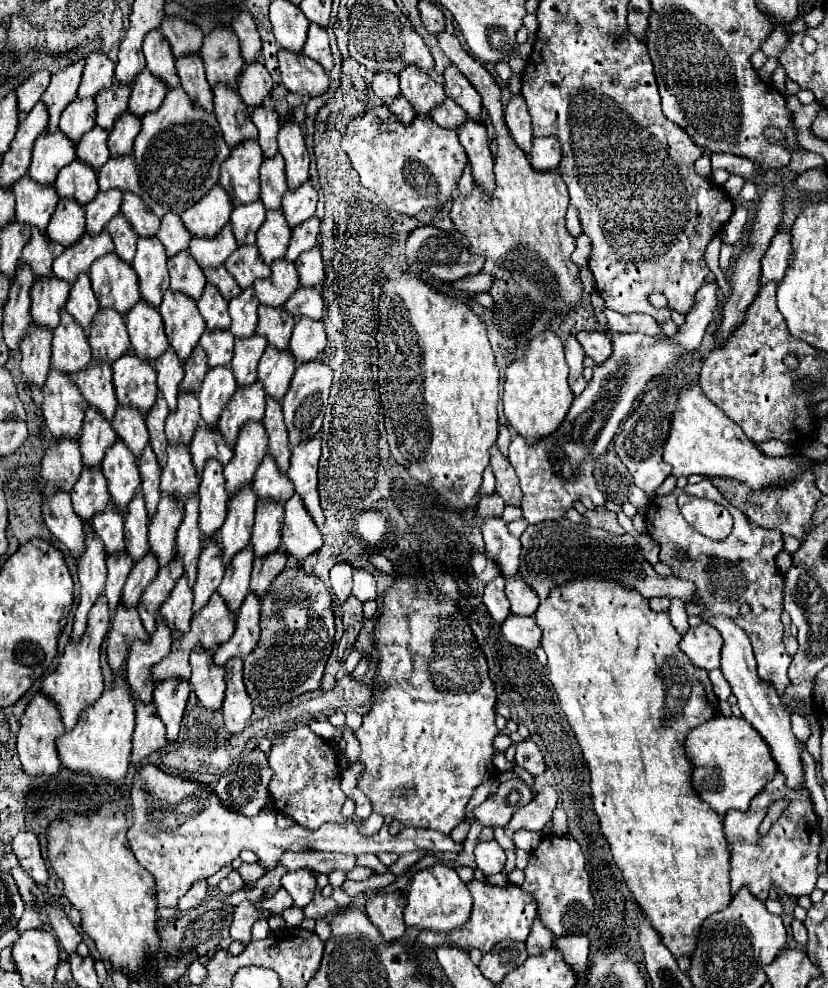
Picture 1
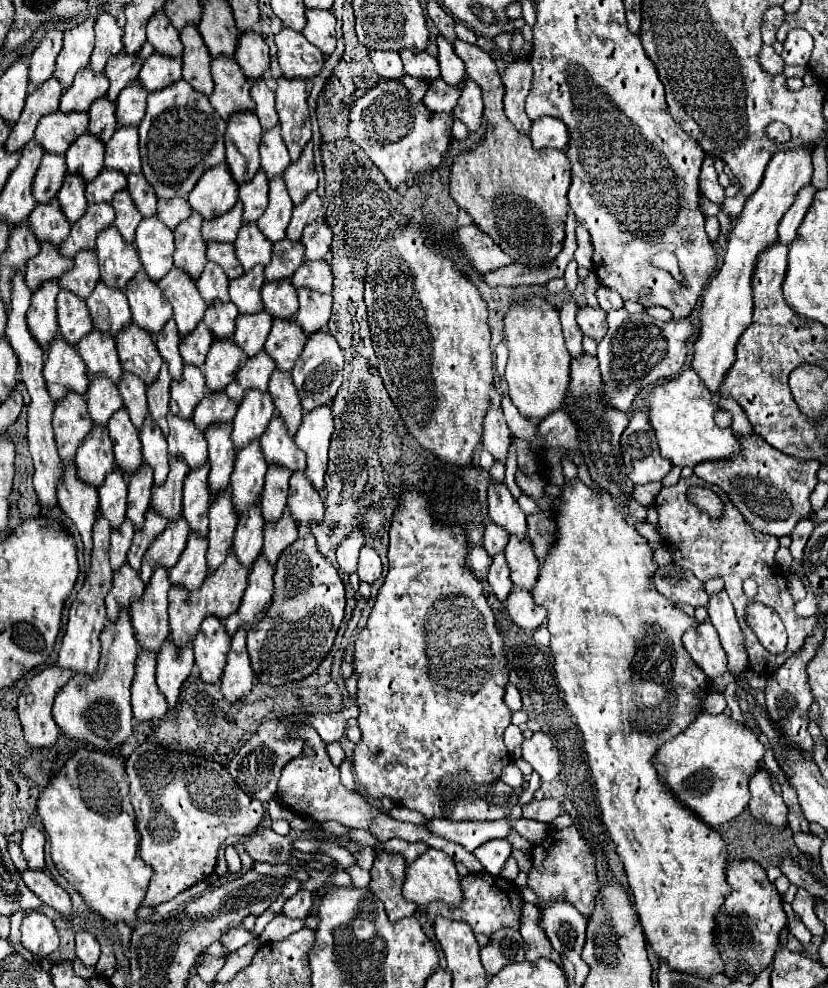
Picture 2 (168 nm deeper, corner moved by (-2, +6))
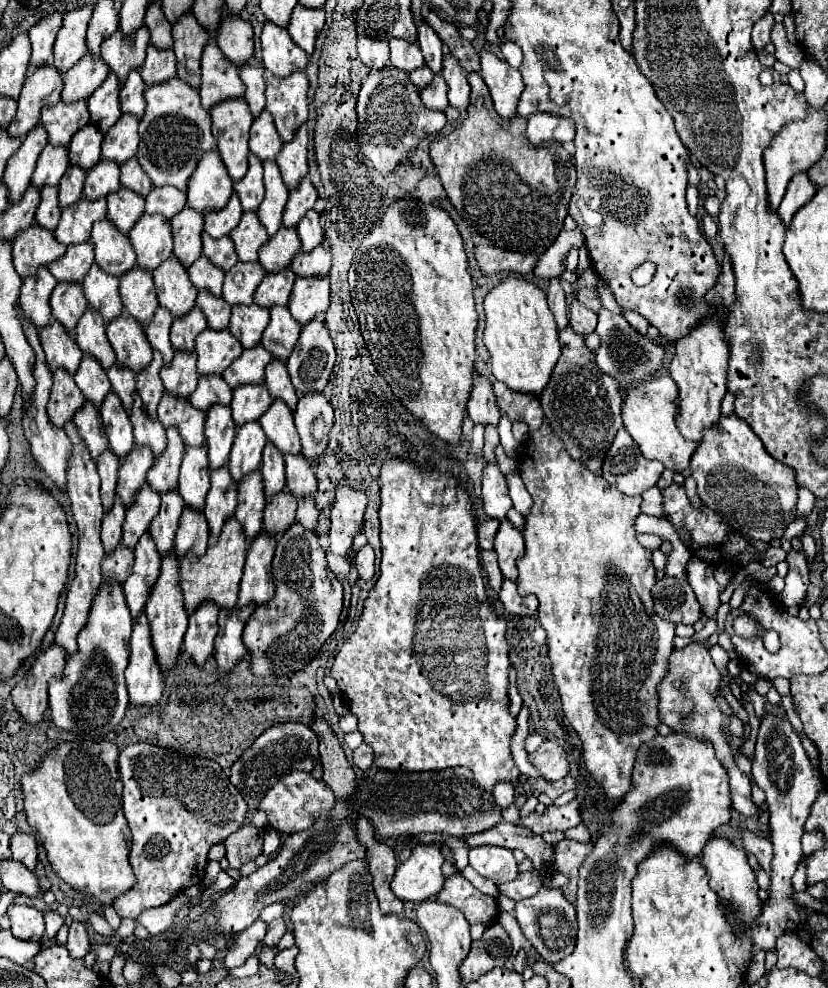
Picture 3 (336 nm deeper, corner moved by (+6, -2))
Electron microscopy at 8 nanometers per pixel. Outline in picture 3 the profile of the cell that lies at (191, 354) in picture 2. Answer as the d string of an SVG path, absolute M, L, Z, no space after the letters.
M193 307L187 315L175 317L171 325L171 343L175 349L181 351L193 351L195 337L207 327L205 315L201 315L199 307Z

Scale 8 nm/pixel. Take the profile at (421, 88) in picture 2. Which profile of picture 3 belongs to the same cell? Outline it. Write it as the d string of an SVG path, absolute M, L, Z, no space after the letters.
M425 65L411 73L411 81L413 81L419 89L427 87L427 83L431 83L431 79L433 79L433 71L429 71L429 67L425 67Z

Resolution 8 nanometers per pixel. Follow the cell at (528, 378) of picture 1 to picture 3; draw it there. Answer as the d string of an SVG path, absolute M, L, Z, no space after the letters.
M507 275L485 297L483 343L491 353L493 375L513 391L539 395L549 383L553 367L561 355L557 323L547 305L547 291L535 283Z

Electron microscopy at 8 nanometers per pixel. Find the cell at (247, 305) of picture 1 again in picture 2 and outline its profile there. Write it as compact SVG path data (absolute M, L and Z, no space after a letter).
M253 267L249 273L241 275L239 279L233 279L229 283L229 295L231 301L237 305L241 315L253 315L263 311L261 303L261 287L265 283L263 267Z

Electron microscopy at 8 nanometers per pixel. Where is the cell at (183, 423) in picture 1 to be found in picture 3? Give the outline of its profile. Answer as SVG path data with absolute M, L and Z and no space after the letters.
M175 351L175 357L169 365L161 367L161 379L165 389L177 397L189 397L197 387L197 357L195 355L181 355Z

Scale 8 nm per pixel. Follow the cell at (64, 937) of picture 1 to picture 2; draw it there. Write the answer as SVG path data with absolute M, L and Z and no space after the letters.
M27 869L21 873L25 885L49 907L53 907L57 913L61 913L63 917L71 919L73 917L73 909L71 909L71 899L67 895L67 891L57 885L49 875L45 875L43 871L33 871Z

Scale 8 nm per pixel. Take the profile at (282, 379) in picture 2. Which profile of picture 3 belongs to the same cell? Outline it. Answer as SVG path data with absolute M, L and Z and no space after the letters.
M273 359L269 363L269 367L265 369L265 383L269 387L271 397L279 397L289 405L289 409L295 409L297 393L291 387L293 383L289 383L289 371L285 367L285 361Z

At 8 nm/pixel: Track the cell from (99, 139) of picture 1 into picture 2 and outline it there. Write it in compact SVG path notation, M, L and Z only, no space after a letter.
M101 97L91 105L91 109L87 113L89 113L87 133L91 133L97 139L103 139L103 143L107 143L117 129L117 125L115 125L115 103Z

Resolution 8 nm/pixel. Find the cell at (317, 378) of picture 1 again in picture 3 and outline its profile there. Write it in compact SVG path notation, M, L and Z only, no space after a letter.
M311 319L295 343L287 369L297 393L323 391L335 363L335 347L325 327L325 321Z

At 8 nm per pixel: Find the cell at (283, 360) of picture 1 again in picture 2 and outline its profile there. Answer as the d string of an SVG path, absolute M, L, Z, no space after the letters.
M275 319L271 333L265 341L265 353L275 361L279 371L291 373L293 363L299 359L307 335L293 321Z

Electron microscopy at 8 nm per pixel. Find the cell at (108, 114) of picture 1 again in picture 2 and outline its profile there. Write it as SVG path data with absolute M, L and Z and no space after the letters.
M149 43L143 45L143 49L137 55L125 55L125 51L121 51L119 55L113 55L105 67L105 75L109 79L109 91L107 91L107 99L109 101L117 101L117 95L123 91L123 87L129 87L135 83L145 59L153 55L153 47Z

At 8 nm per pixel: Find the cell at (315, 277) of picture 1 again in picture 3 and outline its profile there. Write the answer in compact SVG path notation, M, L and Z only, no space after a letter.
M315 209L307 211L305 219L301 219L301 223L297 225L297 231L299 231L301 243L303 243L301 249L303 251L315 249L323 241L323 227L319 223L319 213Z

